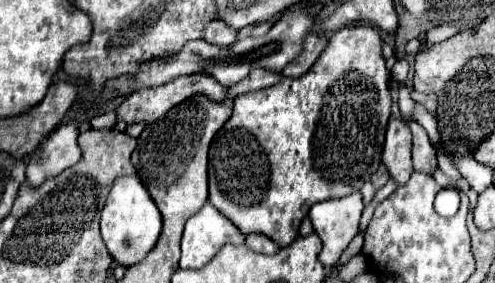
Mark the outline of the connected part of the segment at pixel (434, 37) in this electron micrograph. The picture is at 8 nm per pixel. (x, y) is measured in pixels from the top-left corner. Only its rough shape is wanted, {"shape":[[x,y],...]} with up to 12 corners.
{"shape":[[437,25],[427,33],[425,49],[457,33],[457,25]]}

